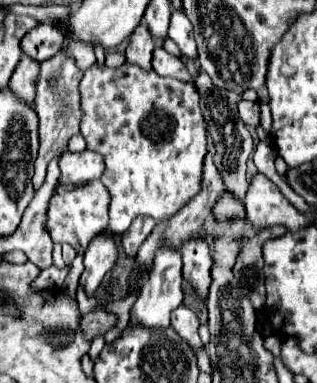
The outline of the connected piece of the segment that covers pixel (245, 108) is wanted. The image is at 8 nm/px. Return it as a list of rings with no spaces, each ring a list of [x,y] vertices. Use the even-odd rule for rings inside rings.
[[[239,101],[239,117],[245,125],[255,127],[259,123],[259,103],[251,103],[251,101]]]

